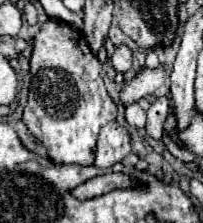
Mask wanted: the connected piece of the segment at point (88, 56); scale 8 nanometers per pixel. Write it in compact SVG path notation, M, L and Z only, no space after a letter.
M47 20L41 26L33 40L31 88L23 122L47 148L55 164L93 164L101 126L117 116L117 106L109 98L99 72L101 62L79 30L57 20Z

